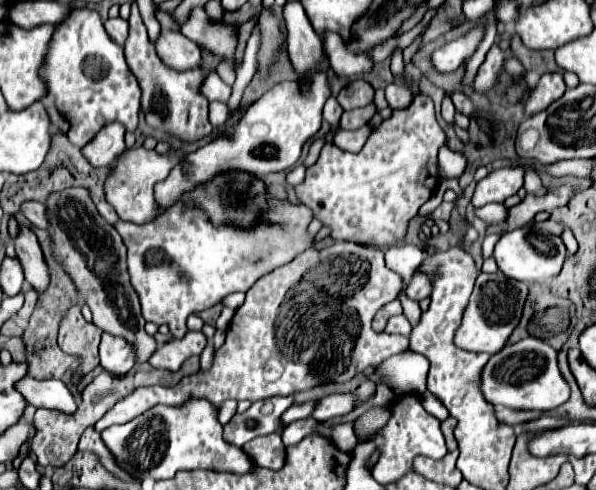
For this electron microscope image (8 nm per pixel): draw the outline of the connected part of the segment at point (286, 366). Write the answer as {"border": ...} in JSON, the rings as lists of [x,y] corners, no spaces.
{"border":[[[334,243],[326,249],[306,249],[292,263],[270,271],[260,277],[246,293],[244,305],[236,311],[230,321],[226,343],[216,351],[214,365],[210,371],[200,371],[184,377],[172,387],[150,385],[138,387],[132,395],[120,399],[96,425],[96,431],[104,431],[116,423],[128,423],[134,417],[156,405],[184,405],[190,399],[206,399],[216,411],[222,409],[226,399],[248,399],[260,401],[274,395],[294,395],[296,391],[308,391],[322,383],[346,383],[368,367],[378,367],[384,359],[392,357],[388,347],[388,333],[376,333],[372,319],[378,309],[398,299],[404,281],[384,263],[384,251],[378,247],[356,245],[356,243]]]}

